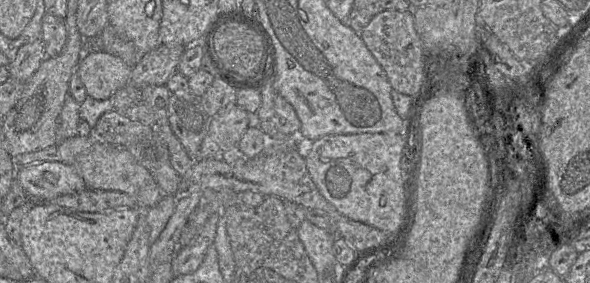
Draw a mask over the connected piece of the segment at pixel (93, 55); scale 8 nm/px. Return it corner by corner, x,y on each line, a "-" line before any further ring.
90,52
82,56
76,72
89,97
107,100
130,83
132,68
106,52

